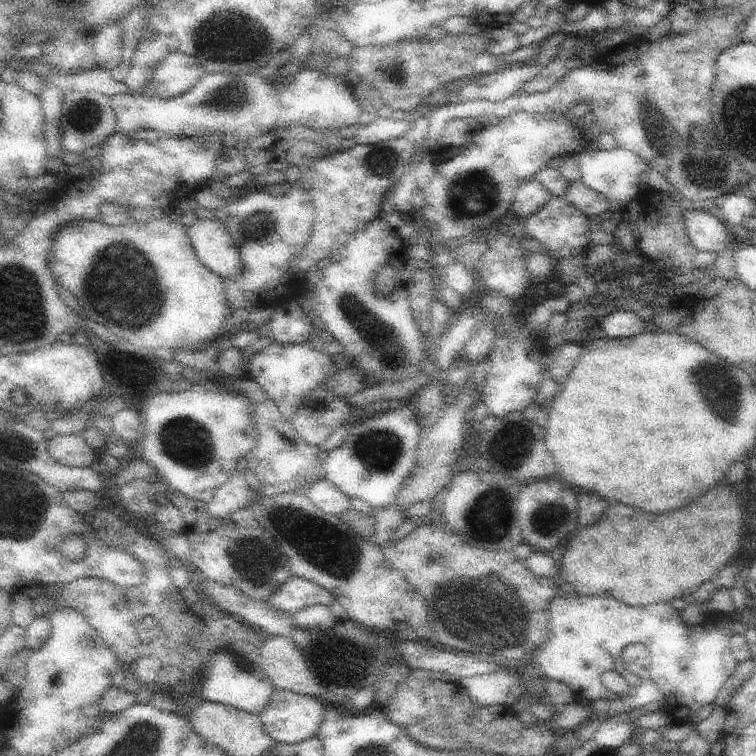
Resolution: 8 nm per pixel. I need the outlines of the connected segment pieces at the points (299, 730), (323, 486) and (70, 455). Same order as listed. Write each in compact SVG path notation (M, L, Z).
M275 690L271 701L260 715L266 732L275 743L294 744L313 737L324 718L320 699Z
M326 477L309 486L306 496L312 504L339 517L351 508L351 498Z
M80 433L52 434L47 447L56 462L71 467L90 467L100 458L100 453L90 448Z

